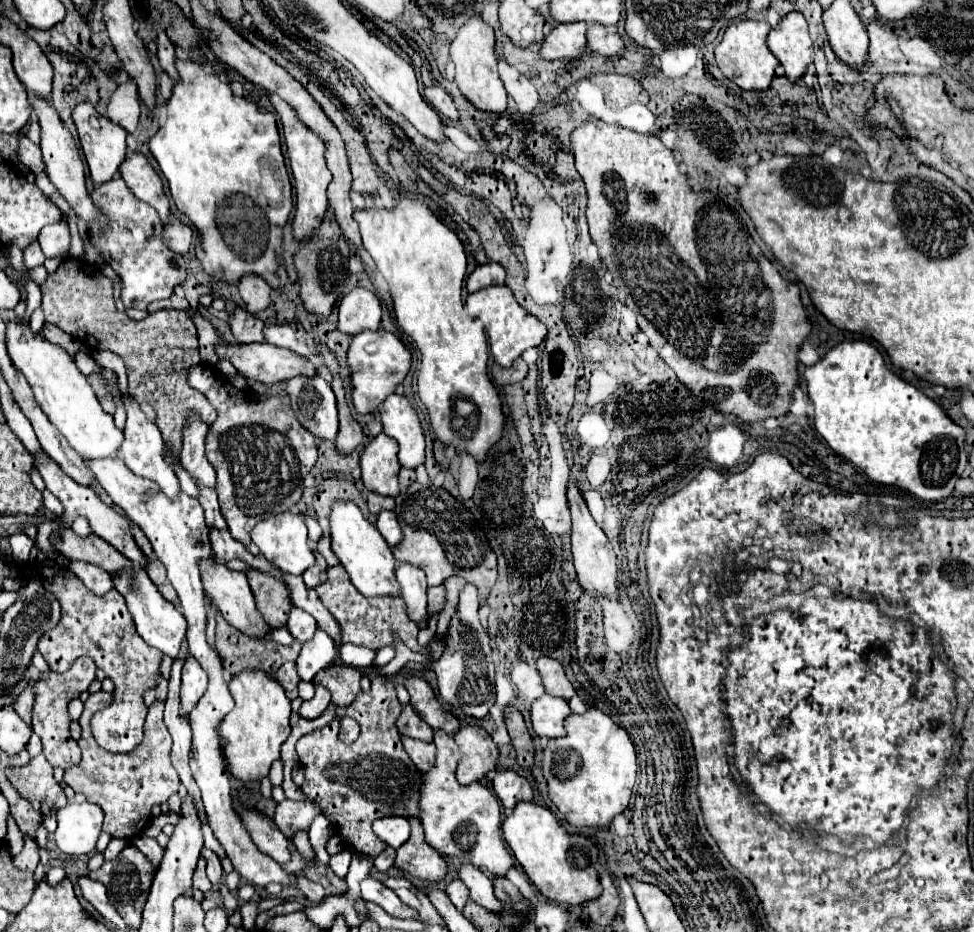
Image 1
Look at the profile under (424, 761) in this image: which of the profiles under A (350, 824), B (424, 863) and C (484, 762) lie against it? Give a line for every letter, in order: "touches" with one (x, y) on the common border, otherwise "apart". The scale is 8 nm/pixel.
A: touches (408, 755)
B: apart
C: apart

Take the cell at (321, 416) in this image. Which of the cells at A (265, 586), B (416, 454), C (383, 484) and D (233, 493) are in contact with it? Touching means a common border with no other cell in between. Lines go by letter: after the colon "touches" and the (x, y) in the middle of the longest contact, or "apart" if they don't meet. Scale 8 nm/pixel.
A: apart
B: apart
C: apart
D: touches (298, 420)

